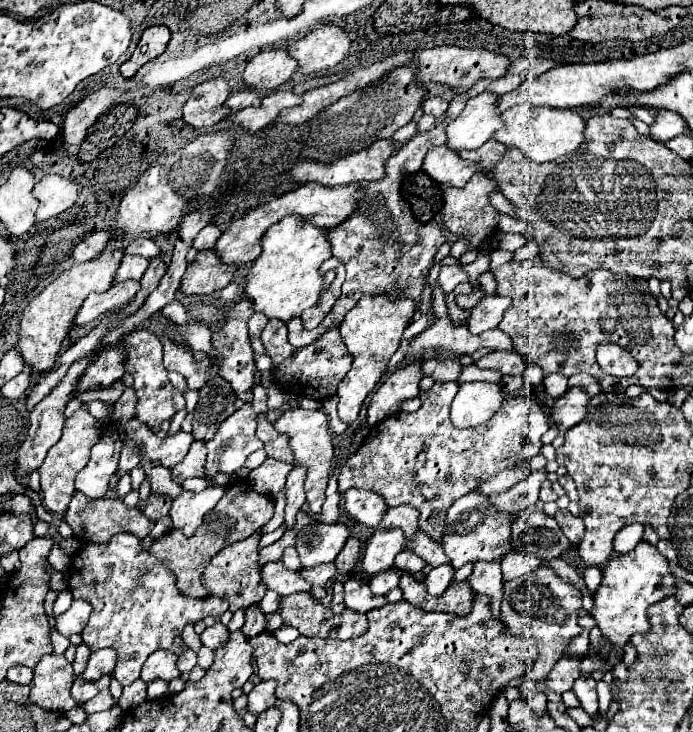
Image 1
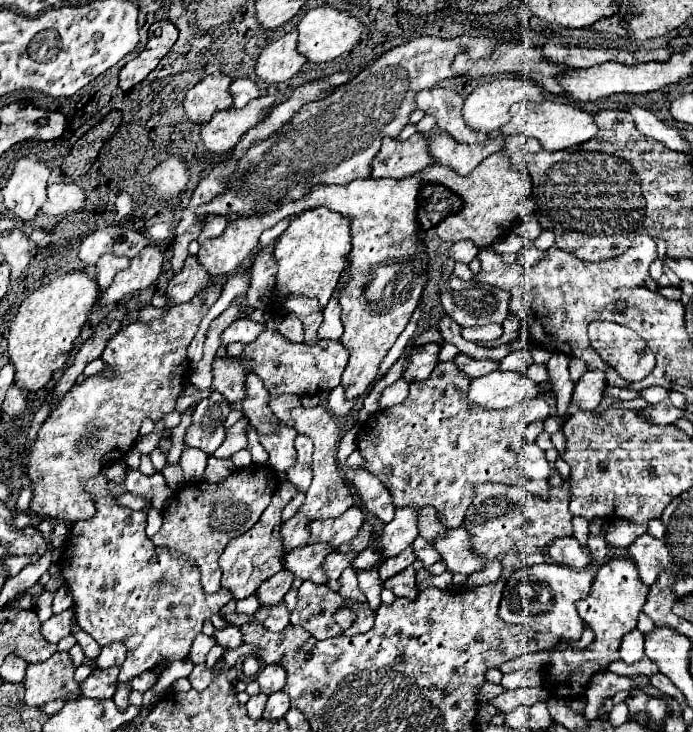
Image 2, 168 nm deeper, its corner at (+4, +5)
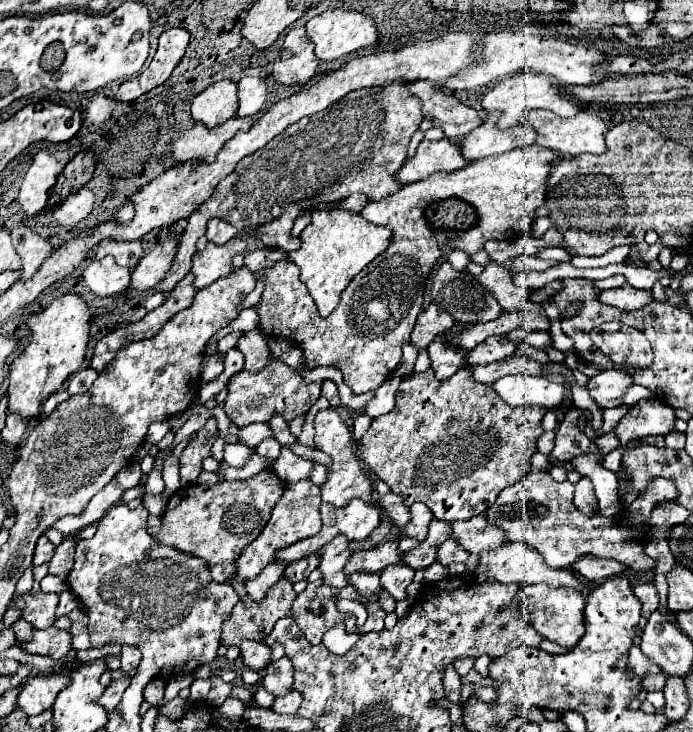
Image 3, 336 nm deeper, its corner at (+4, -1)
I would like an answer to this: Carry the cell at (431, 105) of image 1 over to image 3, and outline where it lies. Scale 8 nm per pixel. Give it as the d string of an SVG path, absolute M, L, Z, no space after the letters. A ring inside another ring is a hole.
M415 81L410 92L422 100L422 114L430 118L450 142L460 142L462 136L482 124L482 116L474 108L462 104L454 94L436 90L428 81Z

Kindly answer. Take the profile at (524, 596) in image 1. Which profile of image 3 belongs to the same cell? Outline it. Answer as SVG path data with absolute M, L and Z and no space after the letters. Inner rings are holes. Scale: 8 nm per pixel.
M524 584L512 600L512 608L520 608L522 614L530 614L534 628L548 640L560 646L576 646L584 634L584 604L586 594L576 588L550 588L548 584Z

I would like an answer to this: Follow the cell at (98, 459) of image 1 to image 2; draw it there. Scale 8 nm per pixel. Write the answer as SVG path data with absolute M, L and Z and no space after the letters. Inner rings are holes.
M100 474L98 478L88 478L84 486L84 490L96 502L96 514L90 520L80 520L72 524L70 538L62 554L62 574L66 578L66 586L74 596L80 628L88 632L100 646L120 640L128 648L128 658L118 676L120 686L112 698L116 706L124 712L130 706L128 698L132 692L128 682L142 672L152 670L154 666L158 666L158 662L176 662L188 658L190 646L194 638L202 632L204 622L210 620L212 614L218 614L232 600L232 594L226 588L220 588L214 594L206 594L200 584L198 566L194 566L190 558L178 554L178 550L154 546L144 532L146 510L126 510L124 506L118 506L116 498L110 496L106 488L104 474Z

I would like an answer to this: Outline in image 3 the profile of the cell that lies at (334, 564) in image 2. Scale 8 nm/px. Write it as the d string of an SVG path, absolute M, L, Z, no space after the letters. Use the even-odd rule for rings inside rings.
M384 542L384 544L378 544L374 548L370 548L370 550L356 552L352 556L356 562L346 566L348 574L350 572L380 572L388 564L396 564L400 560L400 554L398 554L396 546L398 546L398 542Z

